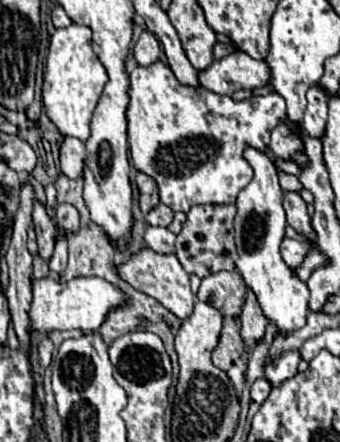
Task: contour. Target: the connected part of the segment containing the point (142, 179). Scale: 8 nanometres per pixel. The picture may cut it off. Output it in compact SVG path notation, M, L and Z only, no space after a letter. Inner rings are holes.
M137 173L135 181L137 181L137 187L139 187L139 207L141 207L143 213L147 213L147 211L151 211L153 207L159 205L157 183L145 173Z

